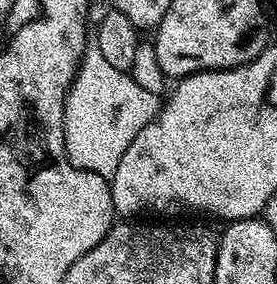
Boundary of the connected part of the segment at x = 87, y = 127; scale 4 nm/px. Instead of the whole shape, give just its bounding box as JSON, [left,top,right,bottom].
[64,47,161,178]

